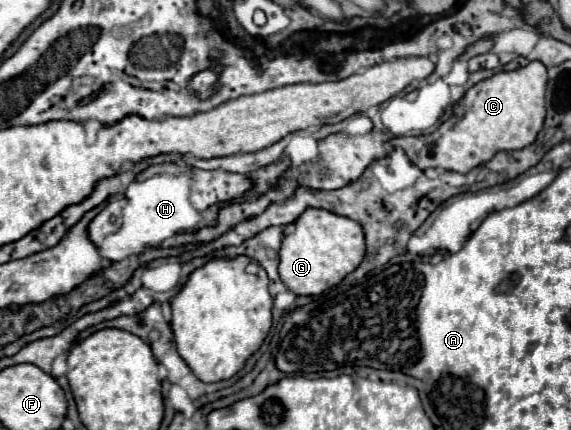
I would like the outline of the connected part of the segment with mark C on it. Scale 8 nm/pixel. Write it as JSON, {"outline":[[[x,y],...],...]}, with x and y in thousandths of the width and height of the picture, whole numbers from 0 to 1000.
{"outline":[[[928,144],[918,158],[897,163],[897,167],[869,167],[865,177],[830,195],[816,209],[816,219],[792,247],[792,270],[757,312],[746,316],[697,316],[687,321],[683,340],[704,340],[718,377],[725,377],[736,395],[746,391],[778,391],[792,400],[823,400],[827,391],[855,377],[869,353],[876,349],[911,349],[918,340],[928,340],[939,326],[939,312],[949,302],[956,274],[956,205],[960,172],[956,153],[949,144]]]}

